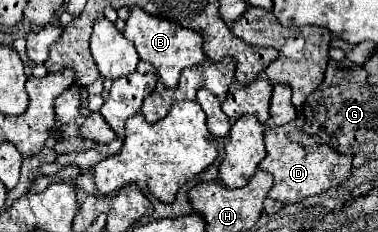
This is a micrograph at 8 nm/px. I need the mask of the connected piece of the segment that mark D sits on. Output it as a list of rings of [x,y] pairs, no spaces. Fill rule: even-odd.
[[[297,117],[279,127],[267,127],[265,147],[267,157],[259,163],[259,169],[271,171],[275,185],[269,191],[269,197],[279,203],[297,203],[305,197],[319,195],[331,187],[339,187],[351,179],[351,155],[339,155],[333,147],[323,143],[315,135],[307,135],[303,129],[303,119]]]

